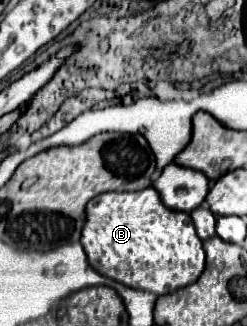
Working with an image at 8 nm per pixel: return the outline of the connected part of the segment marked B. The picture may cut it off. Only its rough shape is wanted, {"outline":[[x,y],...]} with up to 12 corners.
{"outline":[[150,186],[86,206],[102,276],[158,296],[194,284],[204,248],[188,212]]}

